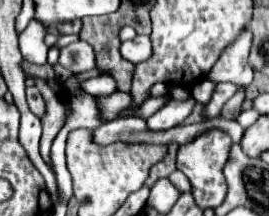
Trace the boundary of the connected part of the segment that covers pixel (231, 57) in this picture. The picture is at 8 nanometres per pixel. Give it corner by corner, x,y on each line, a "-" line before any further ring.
245,27
239,33
237,41
233,41
233,45
227,45
221,51
221,57
217,59
217,63
213,65
207,77
215,83
229,81
235,85
249,85
253,81
253,69
247,61
251,41
253,41
253,33
249,27

